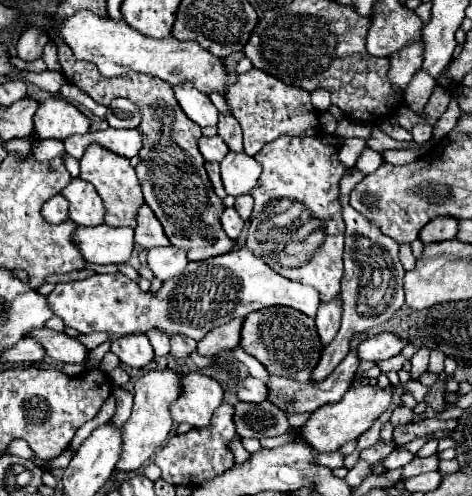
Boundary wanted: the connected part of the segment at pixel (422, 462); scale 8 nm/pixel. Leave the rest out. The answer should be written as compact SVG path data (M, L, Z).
M430 456L430 458L414 458L410 464L406 464L402 468L402 478L414 478L418 474L424 474L424 472L430 472L430 470L436 470L438 468L438 456Z

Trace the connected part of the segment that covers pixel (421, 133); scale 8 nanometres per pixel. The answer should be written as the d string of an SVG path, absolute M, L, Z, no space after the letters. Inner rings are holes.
M418 122L418 124L412 128L412 138L414 138L414 142L418 142L418 144L428 142L428 140L432 138L432 128L430 128L428 124Z

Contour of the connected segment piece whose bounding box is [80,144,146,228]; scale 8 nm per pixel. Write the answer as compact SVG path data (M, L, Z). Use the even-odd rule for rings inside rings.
M92 144L86 150L84 158L80 160L80 178L90 180L94 184L98 196L102 198L104 208L106 208L106 218L104 218L106 224L128 226L128 228L134 228L138 224L138 220L136 220L138 208L144 206L146 202L144 202L144 196L142 196L142 190L140 190L138 178L136 178L136 170L132 168L128 158L116 156L110 150L104 150L102 146Z

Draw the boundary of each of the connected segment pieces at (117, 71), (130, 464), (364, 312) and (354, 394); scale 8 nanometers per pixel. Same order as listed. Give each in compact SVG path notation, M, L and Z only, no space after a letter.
M82 10L66 18L66 22L58 26L58 30L64 42L74 50L74 56L78 60L94 62L100 74L106 78L114 78L134 70L134 72L152 74L168 82L170 86L178 86L178 82L192 82L202 94L210 94L210 92L218 92L222 96L226 94L224 88L228 86L230 74L226 72L224 60L214 58L214 54L210 54L208 50L202 50L202 46L198 46L196 40L184 42L184 40L176 40L174 36L160 40L148 38L122 20L100 18L90 10Z
M170 368L164 370L150 370L144 376L140 376L134 384L134 406L132 416L122 426L122 438L124 438L124 452L118 462L118 470L132 472L146 464L154 456L154 452L166 442L170 430L172 430L172 418L170 418L170 406L174 400L178 400L178 392L182 392L182 374Z
M348 202L344 204L344 222L346 222L346 250L344 250L344 276L342 276L342 326L328 348L322 350L318 366L310 374L310 384L322 382L332 370L344 360L350 352L350 340L354 334L362 334L374 326L388 322L404 304L404 290L402 278L406 274L398 250L400 244L390 236L382 234L374 222L362 218Z
M370 384L352 386L340 402L324 404L312 414L312 418L302 426L302 440L306 440L318 452L336 452L342 444L356 440L362 432L366 432L382 412L390 410L392 392L394 392L392 384L388 388L370 386Z

